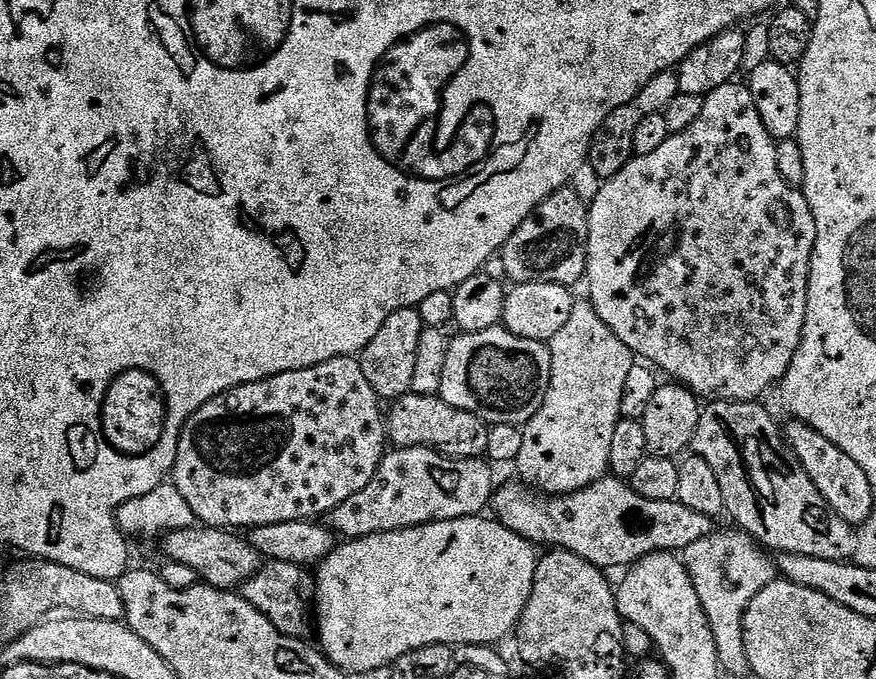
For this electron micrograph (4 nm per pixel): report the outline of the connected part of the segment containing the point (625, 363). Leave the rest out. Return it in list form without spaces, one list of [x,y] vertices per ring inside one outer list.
[[[573,303],[572,313],[566,326],[562,326],[562,330],[558,330],[558,334],[550,342],[550,351],[552,353],[552,373],[546,389],[548,408],[544,408],[544,412],[560,412],[560,416],[568,416],[568,420],[572,420],[572,424],[576,424],[576,426],[578,426],[578,422],[580,424],[586,422],[584,428],[588,428],[588,424],[590,424],[590,430],[594,430],[594,432],[596,432],[596,428],[600,428],[600,424],[604,424],[604,428],[613,428],[612,420],[620,424],[622,412],[617,410],[616,404],[625,407],[624,387],[628,384],[628,375],[632,372],[634,357],[632,351],[610,330],[610,326],[606,326],[606,322],[602,322],[602,318],[591,303]]]

